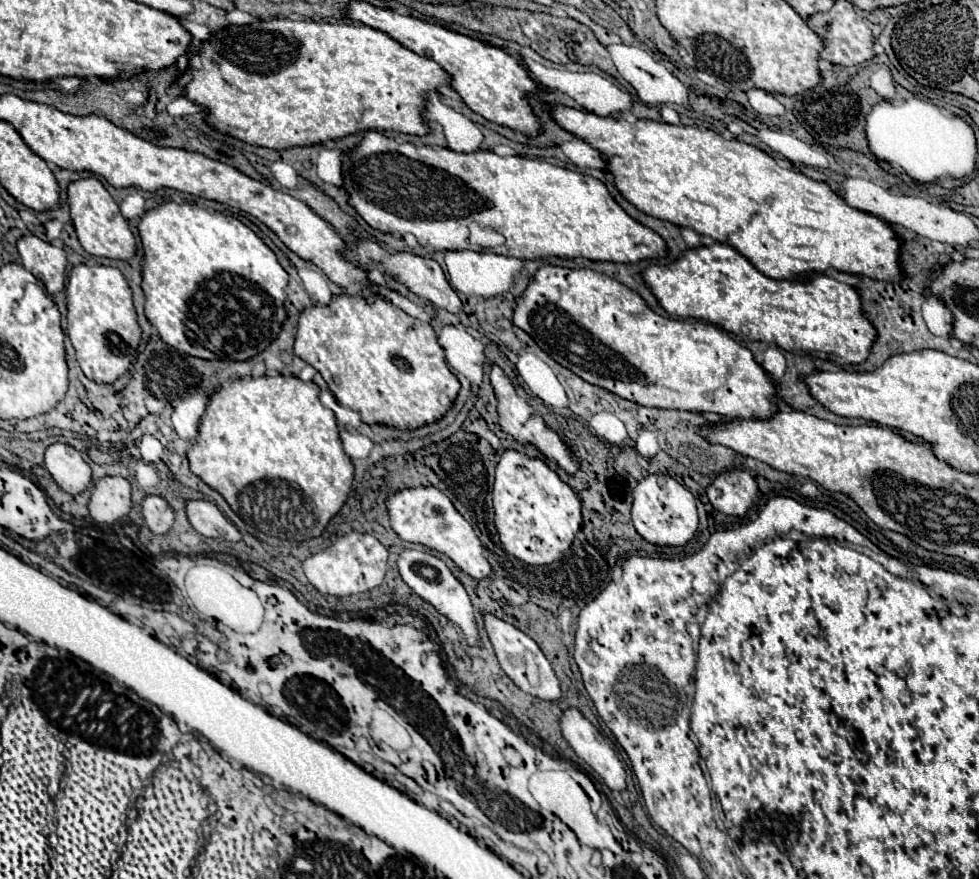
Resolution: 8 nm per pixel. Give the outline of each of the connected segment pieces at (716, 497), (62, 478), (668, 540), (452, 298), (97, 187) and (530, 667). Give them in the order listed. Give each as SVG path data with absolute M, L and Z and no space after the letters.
M727 470L707 486L707 498L715 510L727 516L743 516L757 494L757 482L747 470Z
M63 442L51 444L45 452L45 468L67 494L79 494L91 484L91 468L81 454Z
M651 474L643 478L635 488L635 500L631 508L631 522L635 530L651 544L657 546L683 546L697 532L697 506L693 494L677 480L665 474Z
M347 240L347 246L349 246L349 260L359 264L361 268L367 270L369 262L373 262L381 272L387 272L391 276L395 276L401 284L405 284L413 294L421 296L423 300L429 300L433 306L437 308L445 308L449 312L461 312L463 310L463 302L461 298L457 296L457 292L451 288L451 284L447 282L447 278L443 276L443 270L441 266L431 260L431 258L421 258L421 256L415 256L415 254L407 254L407 252L391 252L385 244L375 244L375 242L369 242L369 240L361 240L361 242L353 242L353 240Z
M83 178L69 184L67 196L69 196L71 218L73 218L79 242L89 254L113 258L113 260L129 260L135 256L137 246L135 246L135 236L129 230L129 222L127 218L121 216L119 206L115 204L111 194L97 178Z
M485 614L485 630L489 634L489 640L495 648L495 654L499 658L501 668L505 670L505 674L527 694L541 698L541 700L559 700L561 698L561 686L559 686L559 678L555 676L549 660L545 658L545 654L541 652L541 648L535 644L535 640L531 640L527 634L523 634L519 628L515 628L513 624L507 624L499 618L495 618L493 614Z

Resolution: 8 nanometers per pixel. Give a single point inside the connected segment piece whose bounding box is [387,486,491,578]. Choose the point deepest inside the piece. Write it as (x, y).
(426, 516)

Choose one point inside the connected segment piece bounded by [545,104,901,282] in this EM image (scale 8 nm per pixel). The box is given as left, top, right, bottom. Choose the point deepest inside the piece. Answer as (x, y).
(786, 224)

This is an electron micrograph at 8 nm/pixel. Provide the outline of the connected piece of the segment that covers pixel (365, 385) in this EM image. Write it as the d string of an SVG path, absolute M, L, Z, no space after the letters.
M333 296L329 306L307 308L299 318L295 354L317 368L327 386L343 408L351 408L365 424L387 424L397 430L417 430L441 420L453 406L461 388L457 376L445 362L443 348L437 342L435 330L417 318L405 314L385 298L367 304L363 296Z

